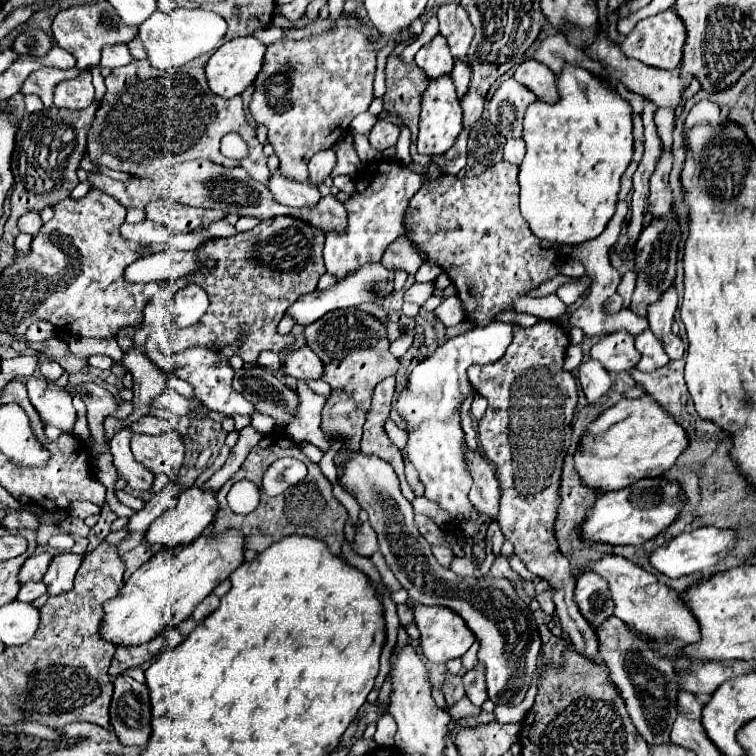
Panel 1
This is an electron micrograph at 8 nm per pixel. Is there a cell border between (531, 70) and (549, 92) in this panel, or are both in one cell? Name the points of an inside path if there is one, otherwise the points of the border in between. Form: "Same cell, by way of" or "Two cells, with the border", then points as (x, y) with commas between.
Same cell, by way of (544, 80)

